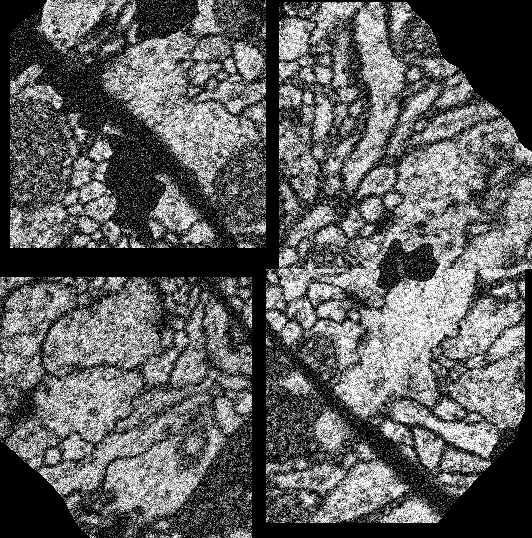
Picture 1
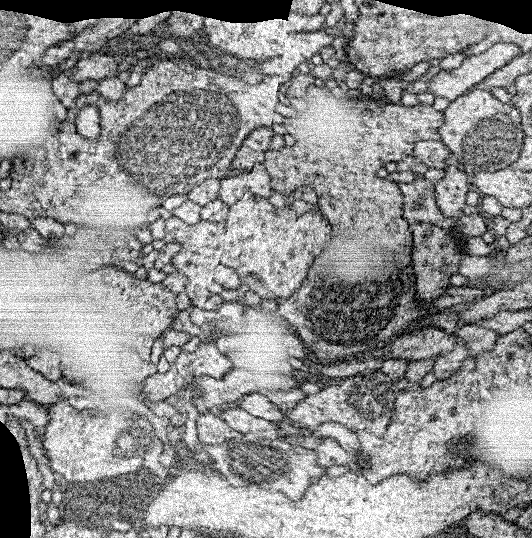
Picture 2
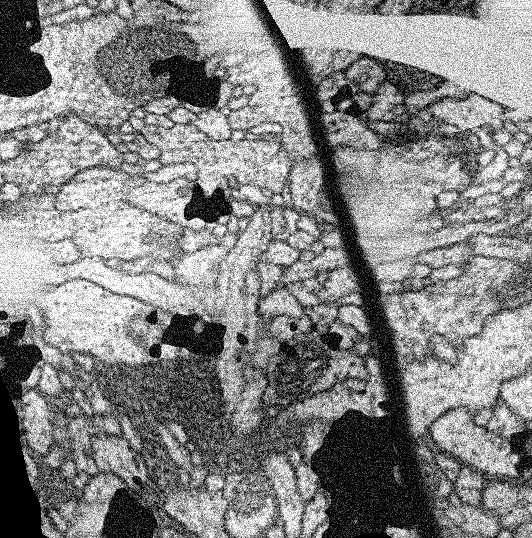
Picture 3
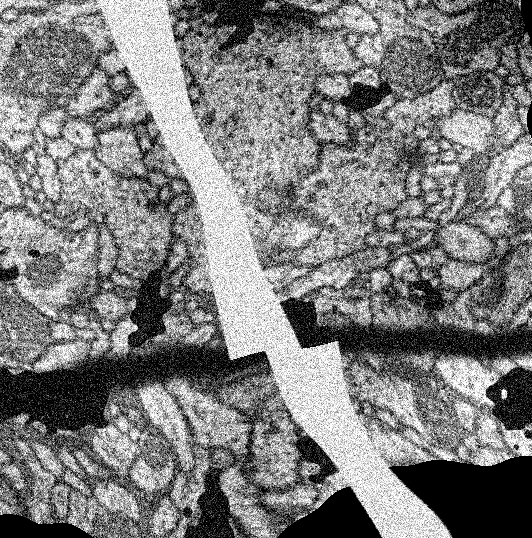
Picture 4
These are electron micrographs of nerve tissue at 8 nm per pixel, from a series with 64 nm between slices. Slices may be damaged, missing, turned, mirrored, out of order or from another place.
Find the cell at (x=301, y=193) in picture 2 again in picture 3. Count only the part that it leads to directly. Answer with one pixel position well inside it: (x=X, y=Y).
(x=271, y=128)

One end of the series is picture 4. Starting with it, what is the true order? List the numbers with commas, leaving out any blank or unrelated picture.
4, 3, 1, 2

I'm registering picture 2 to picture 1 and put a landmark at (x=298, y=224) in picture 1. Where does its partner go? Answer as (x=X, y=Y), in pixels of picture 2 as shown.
(x=380, y=344)

